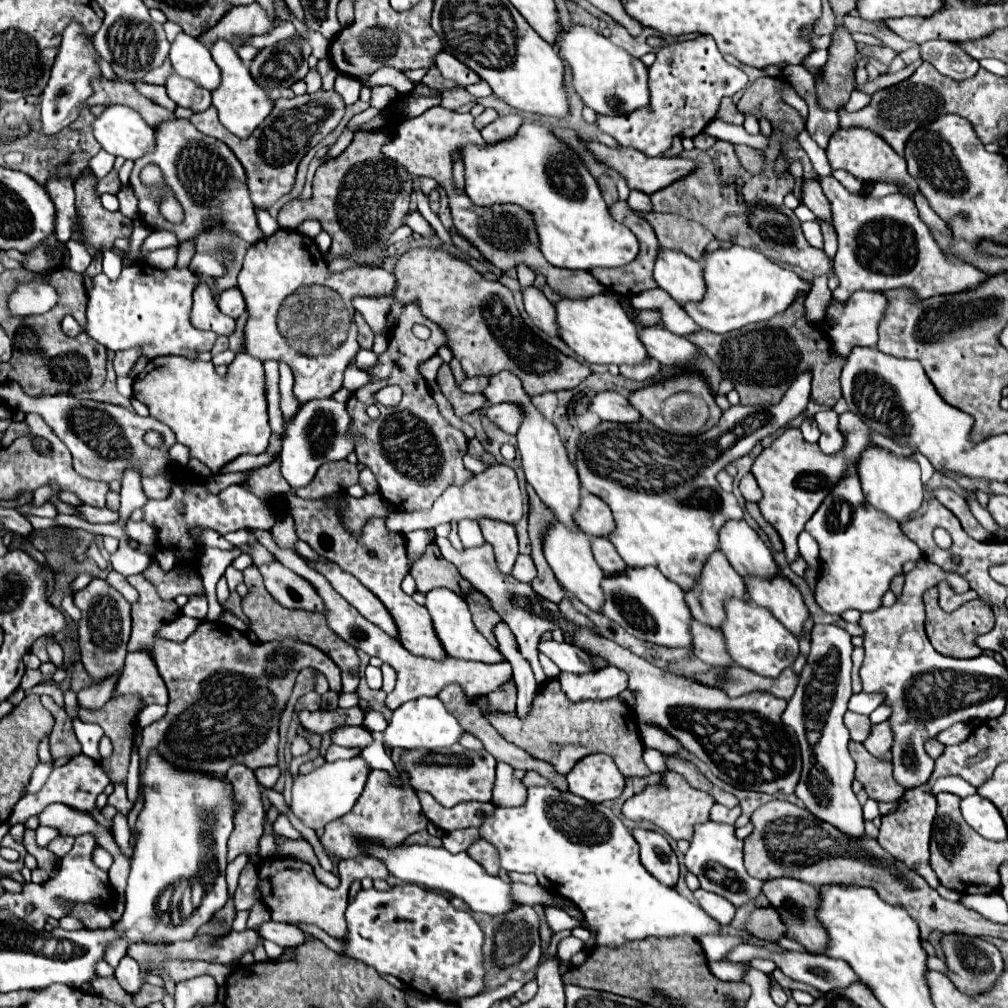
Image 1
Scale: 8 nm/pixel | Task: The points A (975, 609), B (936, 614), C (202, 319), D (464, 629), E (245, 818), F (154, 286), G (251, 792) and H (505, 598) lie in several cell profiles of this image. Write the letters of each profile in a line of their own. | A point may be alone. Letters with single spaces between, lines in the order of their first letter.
A B
C
D
E G
F
H

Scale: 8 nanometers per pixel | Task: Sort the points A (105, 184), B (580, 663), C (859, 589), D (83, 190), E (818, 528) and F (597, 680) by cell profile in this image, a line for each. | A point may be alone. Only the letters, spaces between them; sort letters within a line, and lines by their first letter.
A
B
C E
D
F

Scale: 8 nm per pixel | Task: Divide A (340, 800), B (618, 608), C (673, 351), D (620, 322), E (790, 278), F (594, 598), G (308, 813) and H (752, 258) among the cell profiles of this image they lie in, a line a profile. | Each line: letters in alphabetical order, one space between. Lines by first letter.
A G
B
C
D
E H
F

